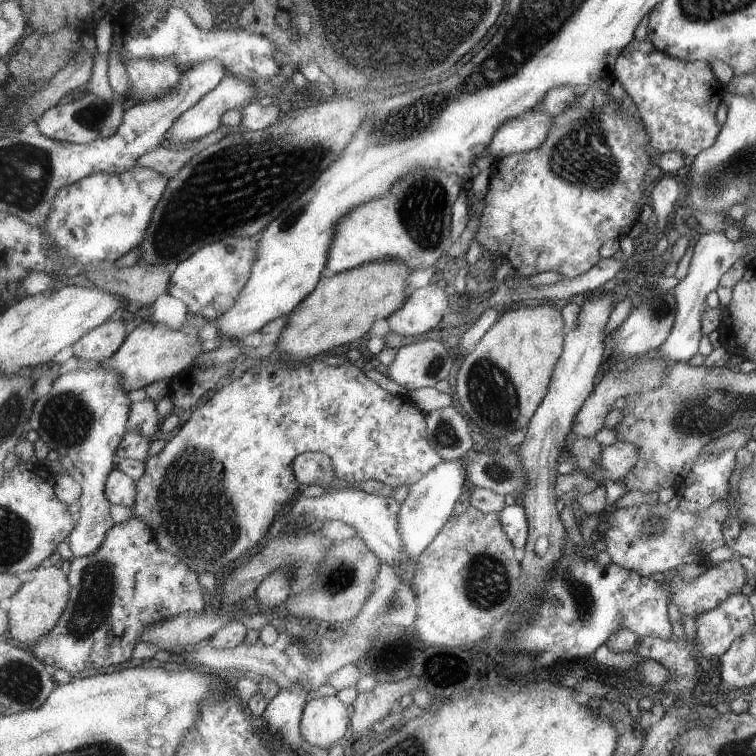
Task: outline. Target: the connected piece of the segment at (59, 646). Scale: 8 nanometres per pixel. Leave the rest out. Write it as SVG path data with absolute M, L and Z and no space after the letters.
M132 516L123 523L117 523L109 530L105 542L97 552L71 558L69 582L73 584L73 592L69 606L65 608L57 628L37 641L33 653L51 669L62 668L74 676L85 670L123 664L133 658L135 647L141 642L141 634L149 624L207 610L207 590L199 584L197 576L197 572L183 564L176 553L161 548L157 536L143 520Z

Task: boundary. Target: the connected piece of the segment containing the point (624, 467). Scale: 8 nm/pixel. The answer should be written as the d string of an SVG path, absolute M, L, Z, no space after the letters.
M617 440L614 445L603 447L597 468L588 476L600 483L604 480L621 482L638 464L639 446Z

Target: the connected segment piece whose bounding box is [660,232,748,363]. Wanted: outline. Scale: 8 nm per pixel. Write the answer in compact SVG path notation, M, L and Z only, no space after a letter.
M712 232L701 237L700 242L694 247L687 275L672 290L677 297L677 316L671 336L665 344L660 346L661 356L665 360L673 360L673 363L687 361L699 353L704 335L701 318L703 318L703 312L709 308L705 302L707 296L719 288L723 274L729 272L733 264L740 260L745 261L745 256L748 257L747 248L734 243L725 236L725 233Z

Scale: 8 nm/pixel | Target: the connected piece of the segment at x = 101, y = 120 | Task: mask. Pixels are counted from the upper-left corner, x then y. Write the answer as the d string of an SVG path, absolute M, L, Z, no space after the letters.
M85 92L50 108L40 116L36 123L39 132L49 138L73 144L89 144L99 138L113 136L123 124L123 114L127 107L121 99L101 100L99 96Z

